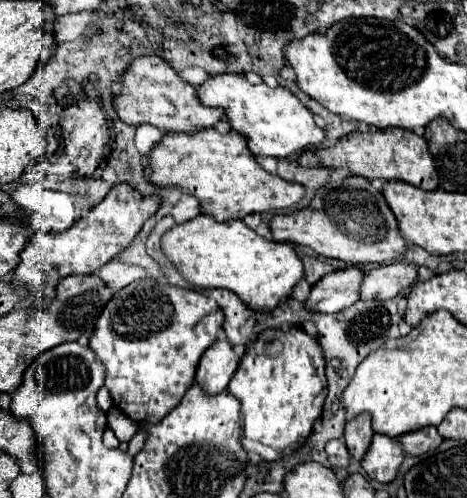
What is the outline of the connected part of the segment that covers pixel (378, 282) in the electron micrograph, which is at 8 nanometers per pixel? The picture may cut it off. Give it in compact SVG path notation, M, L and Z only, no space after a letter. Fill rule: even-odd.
M395 262L389 266L373 268L361 284L361 300L389 300L403 294L417 280L419 264Z

